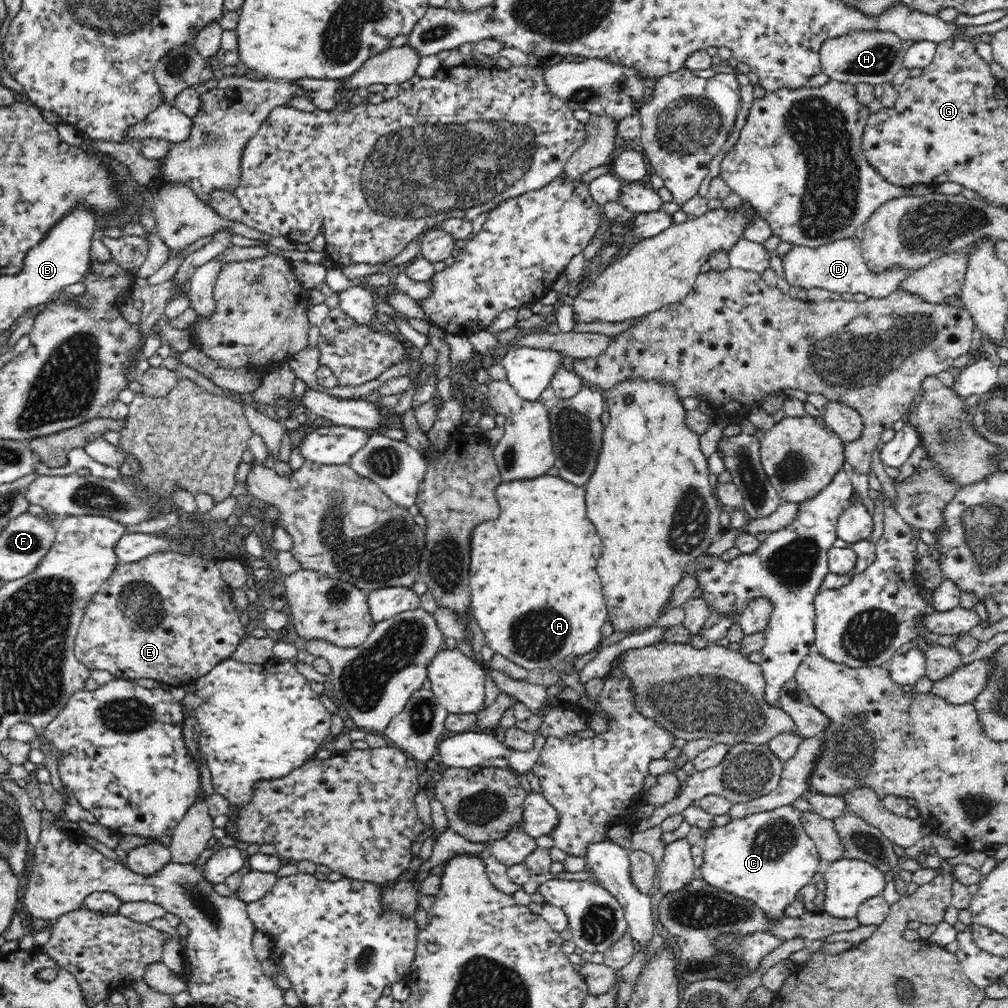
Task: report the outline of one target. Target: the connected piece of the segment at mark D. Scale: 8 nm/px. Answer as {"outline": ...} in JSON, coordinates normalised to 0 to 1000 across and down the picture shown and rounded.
{"outline":[[[849,235],[834,237],[819,244],[805,246],[791,244],[782,248],[776,255],[778,274],[784,284],[794,286],[817,286],[821,290],[843,290],[859,292],[865,297],[879,296],[892,286],[892,282],[907,268],[883,264],[877,270],[865,270],[858,261],[854,248],[854,239]]]}

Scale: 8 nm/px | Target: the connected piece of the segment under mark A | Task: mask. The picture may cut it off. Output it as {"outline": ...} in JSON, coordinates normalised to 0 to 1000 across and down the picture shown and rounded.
{"outline":[[[538,471],[527,475],[514,475],[498,477],[492,484],[491,489],[496,501],[494,514],[482,516],[478,520],[470,523],[467,530],[466,544],[467,557],[465,560],[465,577],[468,587],[468,609],[476,624],[480,627],[482,640],[490,645],[492,649],[500,651],[503,655],[510,657],[515,663],[522,665],[532,665],[532,663],[548,664],[552,663],[554,657],[570,651],[574,653],[590,645],[596,637],[597,621],[603,615],[603,603],[601,595],[597,590],[597,577],[593,575],[591,567],[591,556],[597,546],[597,538],[591,530],[589,520],[581,514],[581,494],[579,494],[579,484],[569,482],[569,479],[560,476],[556,472]]]}

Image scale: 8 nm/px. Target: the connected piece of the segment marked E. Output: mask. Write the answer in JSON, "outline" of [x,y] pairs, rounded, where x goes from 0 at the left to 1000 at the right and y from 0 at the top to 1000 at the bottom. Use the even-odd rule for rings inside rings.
{"outline":[[[159,547],[145,552],[145,555],[130,559],[117,559],[112,570],[101,579],[99,586],[91,593],[90,600],[86,602],[84,613],[81,615],[79,624],[74,633],[73,650],[85,664],[107,665],[115,674],[136,675],[138,673],[151,673],[167,680],[182,681],[190,678],[195,673],[208,667],[212,660],[230,654],[239,635],[242,633],[242,622],[238,618],[238,608],[230,598],[231,585],[219,573],[214,557],[205,556],[192,551],[182,551],[175,547]]]}

